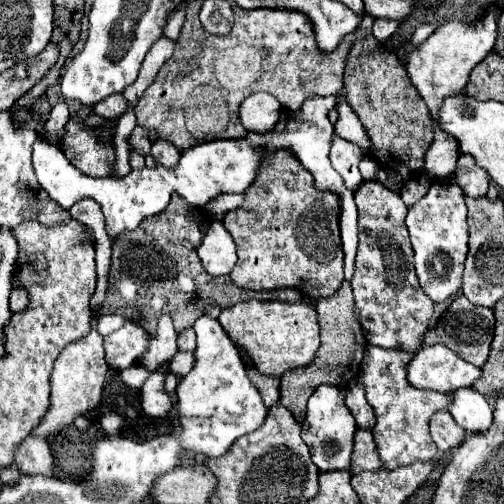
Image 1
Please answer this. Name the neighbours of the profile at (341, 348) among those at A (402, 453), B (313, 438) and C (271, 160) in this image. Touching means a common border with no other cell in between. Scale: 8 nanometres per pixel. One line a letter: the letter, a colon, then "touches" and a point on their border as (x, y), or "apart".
A: touches (361, 360)
B: touches (313, 392)
C: touches (332, 293)

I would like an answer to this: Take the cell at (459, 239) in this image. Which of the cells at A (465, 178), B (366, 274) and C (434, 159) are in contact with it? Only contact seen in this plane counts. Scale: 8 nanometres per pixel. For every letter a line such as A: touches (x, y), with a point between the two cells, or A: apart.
A: touches (459, 184)
B: touches (413, 259)
C: touches (442, 176)

